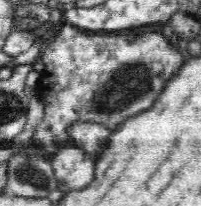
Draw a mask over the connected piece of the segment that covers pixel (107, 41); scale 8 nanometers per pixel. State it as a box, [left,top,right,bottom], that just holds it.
[29,24,185,158]

